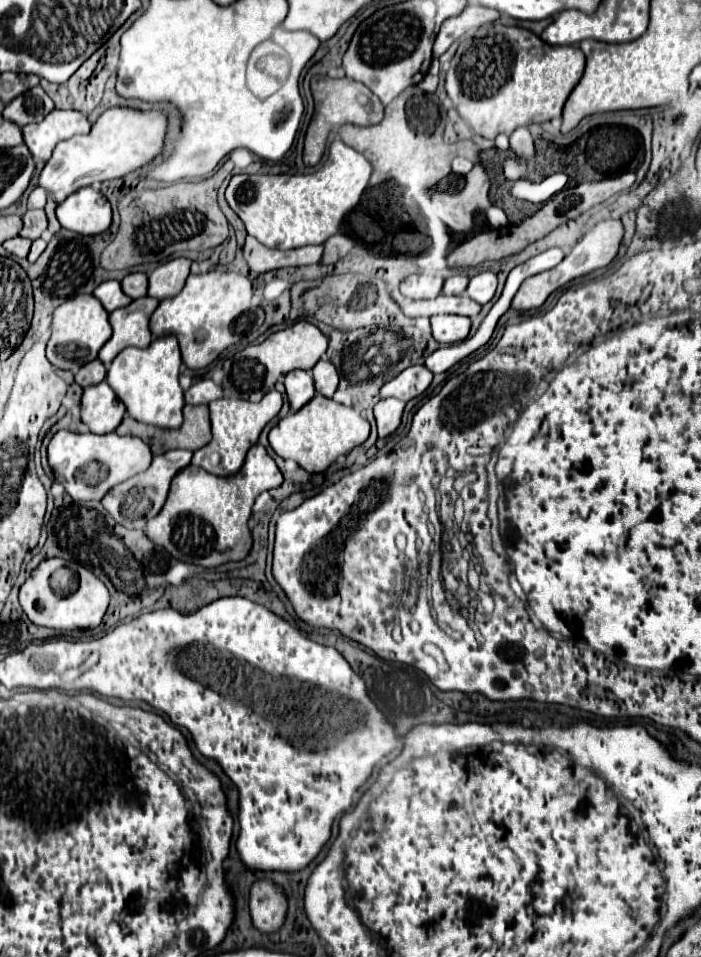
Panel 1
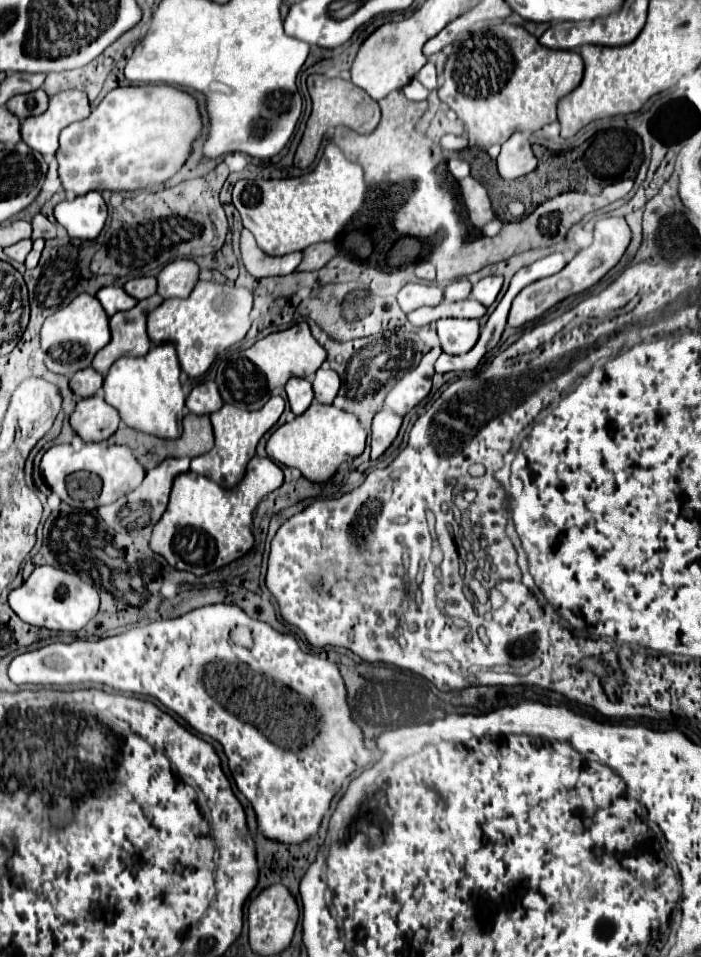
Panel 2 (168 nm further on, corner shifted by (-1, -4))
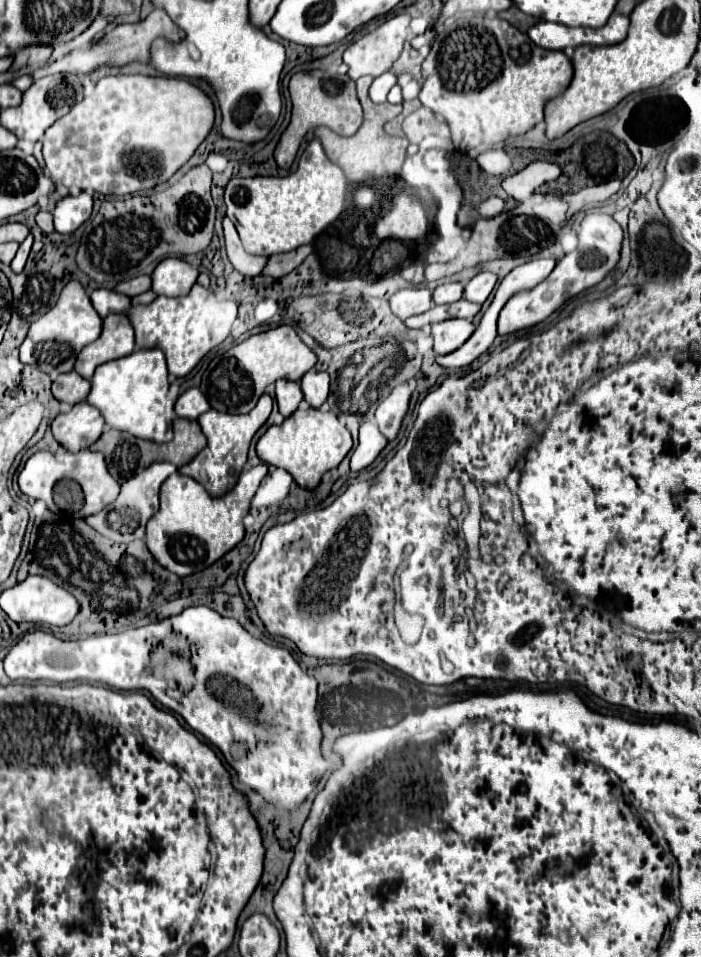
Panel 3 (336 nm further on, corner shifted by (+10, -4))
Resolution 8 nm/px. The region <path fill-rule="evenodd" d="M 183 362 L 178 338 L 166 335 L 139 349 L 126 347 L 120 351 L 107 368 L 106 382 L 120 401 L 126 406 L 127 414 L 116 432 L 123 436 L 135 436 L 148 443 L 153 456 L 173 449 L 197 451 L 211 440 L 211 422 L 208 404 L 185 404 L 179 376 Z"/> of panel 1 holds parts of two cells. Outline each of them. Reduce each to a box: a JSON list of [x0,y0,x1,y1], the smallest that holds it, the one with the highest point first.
[[105,335,185,429],[116,404,211,456]]

